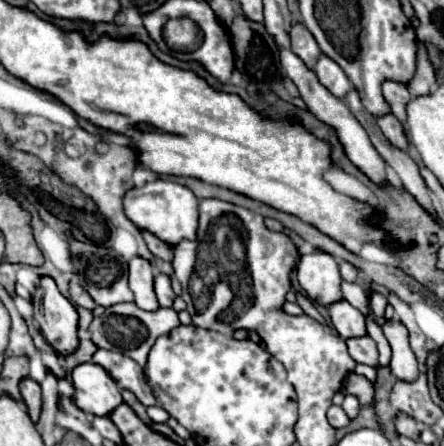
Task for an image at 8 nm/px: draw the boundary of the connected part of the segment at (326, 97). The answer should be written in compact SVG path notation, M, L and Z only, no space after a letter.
M280 50L280 62L282 62L282 68L284 68L286 76L288 76L288 78L296 84L296 88L300 90L300 96L302 96L302 100L306 102L308 110L310 110L320 122L328 124L328 126L336 132L336 138L338 138L338 142L342 144L344 154L348 156L348 160L350 160L362 174L366 174L372 182L376 182L378 186L386 186L386 184L388 184L386 162L384 162L384 158L376 152L376 148L372 146L366 130L364 130L362 124L352 116L352 112L348 110L348 106L346 106L342 100L336 100L336 98L316 80L316 74L314 74L312 70L308 70L308 68L304 66L304 62L302 62L296 54L292 54L290 50Z

